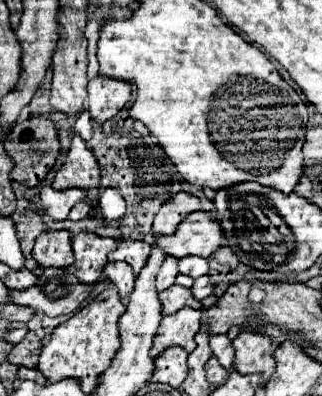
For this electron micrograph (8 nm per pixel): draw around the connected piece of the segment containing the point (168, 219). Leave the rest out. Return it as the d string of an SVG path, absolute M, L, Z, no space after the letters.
M179 191L177 195L173 195L169 201L165 201L161 205L161 209L153 221L153 233L171 235L177 229L179 221L183 221L183 217L187 217L187 213L193 213L199 209L201 209L201 201L195 195Z

